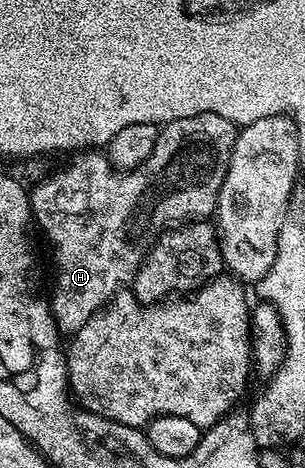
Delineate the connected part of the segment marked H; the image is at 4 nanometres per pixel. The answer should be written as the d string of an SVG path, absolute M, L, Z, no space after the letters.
M202 112L198 116L186 116L182 120L174 120L167 123L160 130L160 135L156 141L156 147L150 157L145 160L142 168L132 168L119 178L117 171L110 165L110 159L104 152L76 152L71 155L72 162L65 164L61 170L56 170L48 179L35 183L36 187L31 187L30 201L32 204L32 216L35 225L40 226L42 233L48 237L48 246L52 249L52 258L56 261L56 291L50 294L50 305L52 307L52 315L56 318L56 326L65 335L71 336L76 333L78 328L82 328L82 324L86 324L86 320L90 320L92 315L98 310L103 310L114 294L121 293L122 288L127 287L136 279L136 270L140 267L142 261L142 249L140 250L140 241L144 238L144 233L148 230L148 225L153 222L156 226L167 227L169 224L180 224L185 220L208 220L215 215L216 198L220 194L222 184L226 180L226 172L230 164L230 158L234 152L236 144L236 135L238 128L230 120L226 120L226 116L214 116L214 112Z

